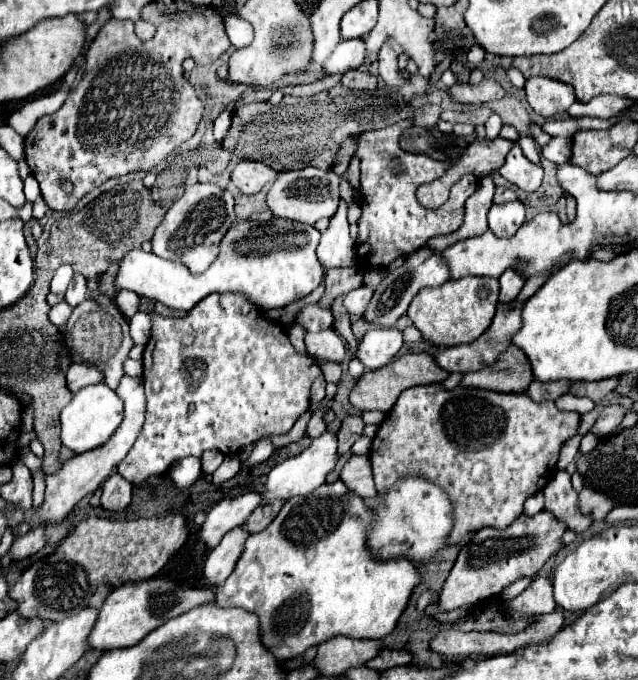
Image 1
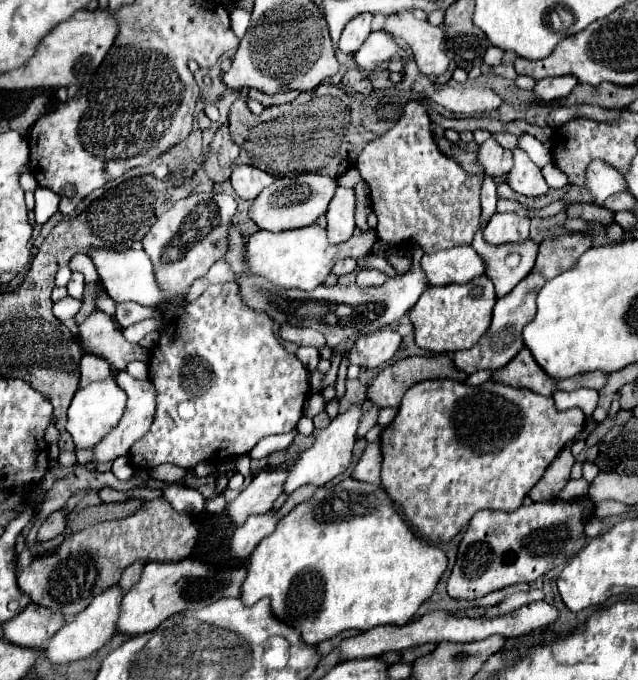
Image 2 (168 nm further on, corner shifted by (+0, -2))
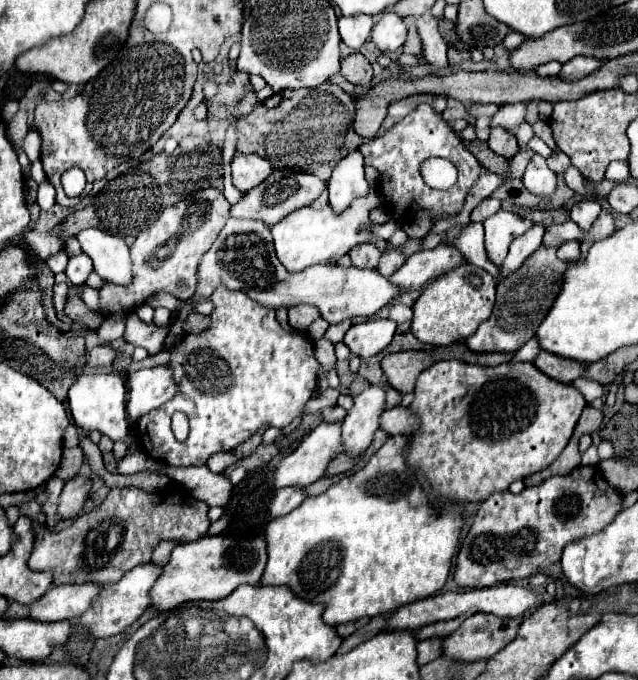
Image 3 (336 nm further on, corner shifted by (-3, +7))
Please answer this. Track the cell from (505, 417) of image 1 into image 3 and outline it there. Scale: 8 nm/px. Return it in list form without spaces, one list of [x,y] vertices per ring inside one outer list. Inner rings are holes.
[[[445,360],[445,362],[437,362],[431,368],[423,370],[423,374],[417,378],[417,386],[415,386],[415,398],[411,402],[411,410],[421,418],[421,426],[409,436],[407,448],[405,448],[405,458],[407,464],[415,470],[415,472],[423,472],[429,480],[433,490],[445,498],[445,500],[453,500],[453,502],[483,502],[485,498],[489,498],[493,492],[503,492],[509,488],[509,484],[513,480],[523,480],[535,472],[541,472],[543,468],[547,468],[559,454],[561,450],[567,446],[573,428],[585,408],[585,398],[583,394],[573,386],[573,384],[563,384],[557,382],[549,376],[545,376],[539,368],[535,368],[531,362],[507,362],[507,364],[499,364],[495,368],[487,368],[487,366],[475,366],[475,364],[467,364],[467,362],[459,362],[459,360]]]

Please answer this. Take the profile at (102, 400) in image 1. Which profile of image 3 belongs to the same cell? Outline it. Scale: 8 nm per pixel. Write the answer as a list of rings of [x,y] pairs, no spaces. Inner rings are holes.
[[[95,374],[95,376],[81,376],[77,382],[69,388],[69,408],[73,414],[73,420],[85,430],[99,430],[101,434],[109,436],[111,440],[125,440],[131,444],[129,428],[127,428],[127,414],[125,414],[125,380],[121,374]]]

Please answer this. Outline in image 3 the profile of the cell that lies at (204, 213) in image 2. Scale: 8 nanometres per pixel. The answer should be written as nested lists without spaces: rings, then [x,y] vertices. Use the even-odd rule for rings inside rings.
[[[205,188],[189,200],[169,206],[159,214],[159,218],[143,232],[137,234],[131,250],[133,280],[127,286],[117,286],[107,282],[99,288],[101,306],[109,310],[109,316],[129,316],[153,294],[167,292],[179,300],[189,300],[197,286],[197,266],[205,250],[217,240],[221,226],[229,218],[229,202],[217,188]]]

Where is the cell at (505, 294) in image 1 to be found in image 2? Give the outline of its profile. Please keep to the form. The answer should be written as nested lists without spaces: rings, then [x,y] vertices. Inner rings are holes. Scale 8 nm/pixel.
[[[480,221],[480,227],[474,235],[472,247],[482,253],[488,261],[486,275],[496,285],[496,295],[504,297],[510,293],[534,267],[534,259],[538,253],[538,245],[528,239],[522,243],[504,243],[504,245],[490,245],[484,241],[484,227],[488,221]]]

